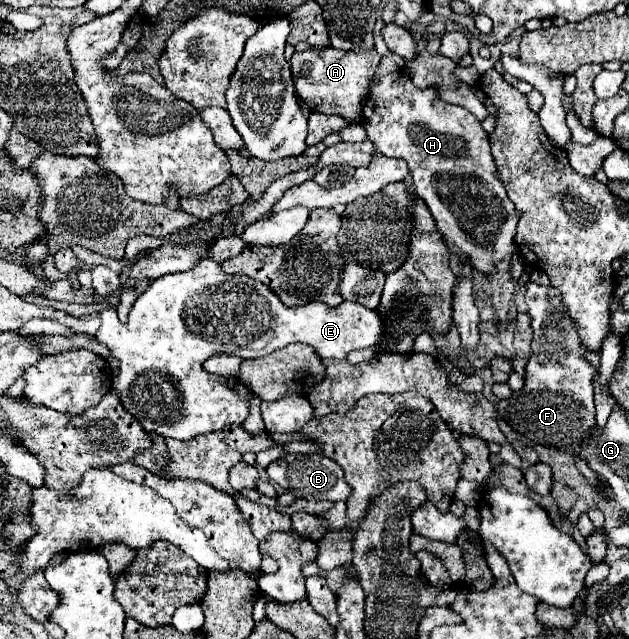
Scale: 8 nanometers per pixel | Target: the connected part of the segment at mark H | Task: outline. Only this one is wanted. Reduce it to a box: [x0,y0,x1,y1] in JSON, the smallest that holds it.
[362,70,518,276]

